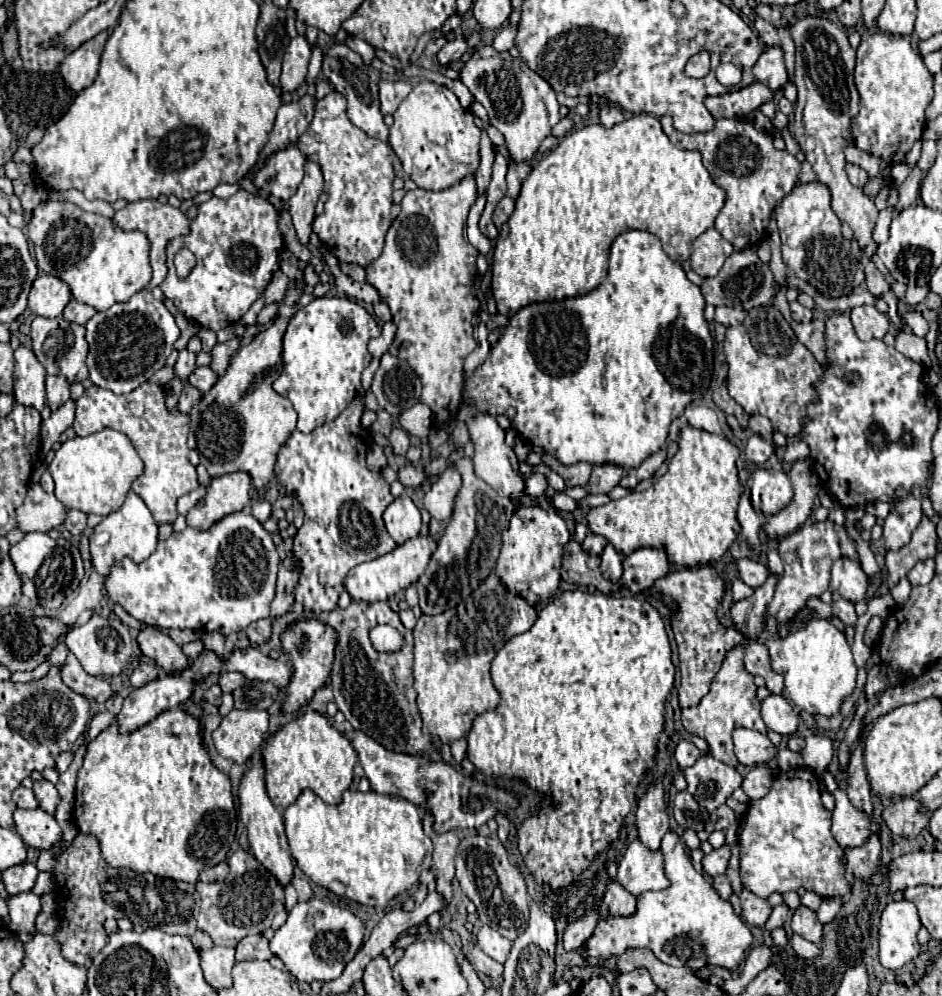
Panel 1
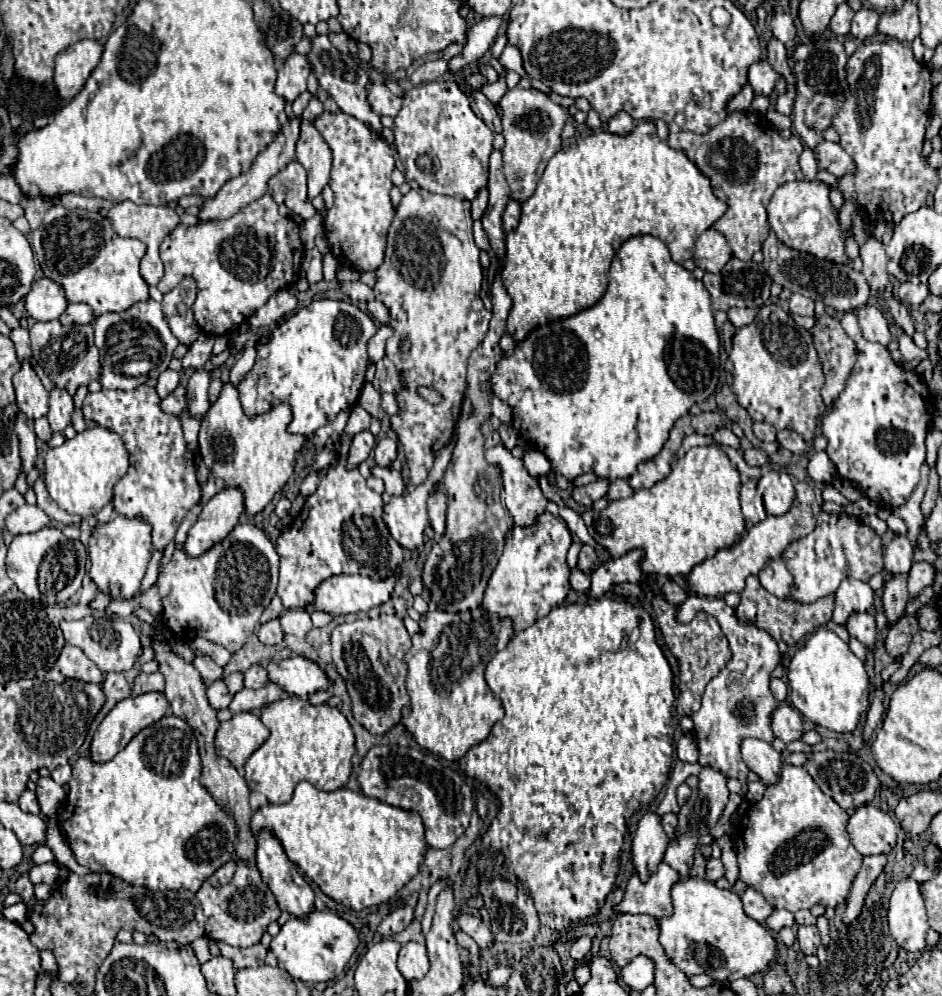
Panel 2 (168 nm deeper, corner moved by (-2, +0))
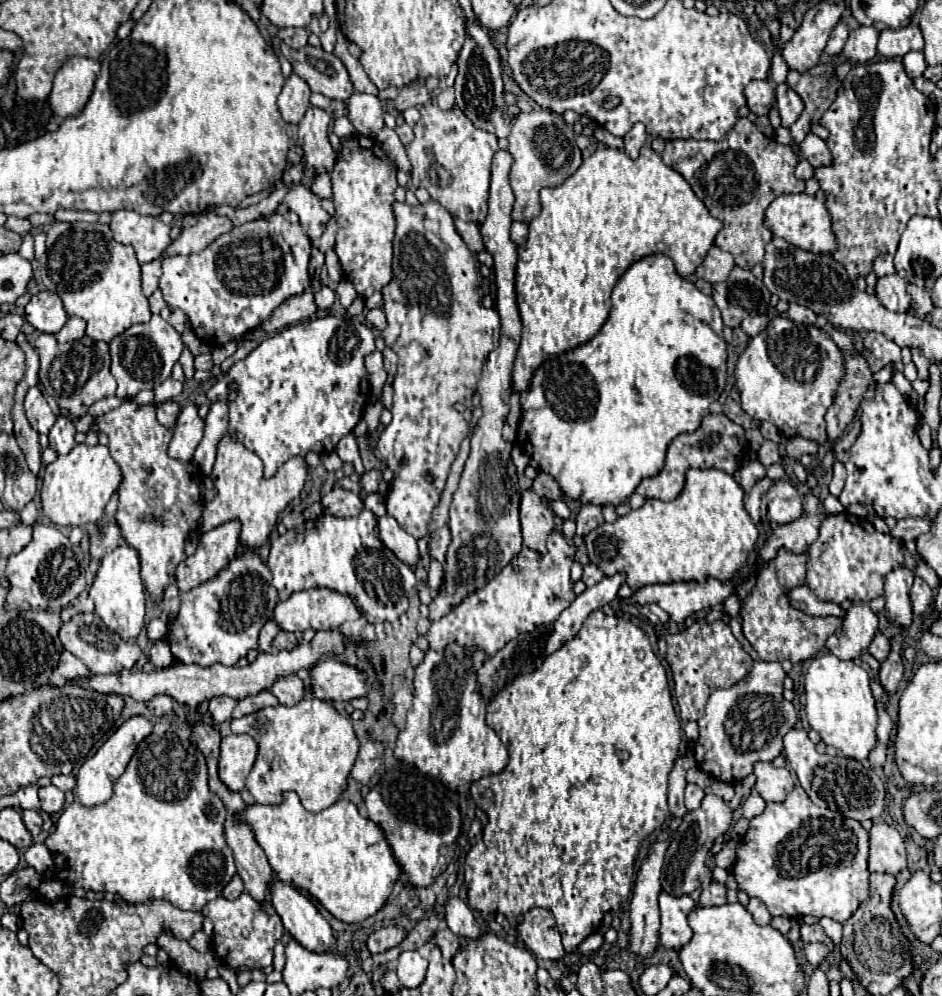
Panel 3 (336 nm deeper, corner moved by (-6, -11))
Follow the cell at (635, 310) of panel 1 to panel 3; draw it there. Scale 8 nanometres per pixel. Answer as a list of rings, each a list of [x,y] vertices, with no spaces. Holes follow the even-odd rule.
[[[650,254],[650,256],[636,260],[616,282],[616,286],[612,290],[610,316],[608,316],[606,324],[598,330],[598,334],[594,338],[590,338],[588,342],[546,360],[542,366],[538,366],[534,370],[530,388],[524,390],[522,396],[520,396],[522,418],[520,418],[518,436],[516,436],[518,446],[522,446],[522,450],[540,464],[542,472],[550,474],[560,484],[566,498],[578,500],[582,504],[592,502],[592,504],[600,504],[600,506],[604,506],[604,504],[618,506],[618,504],[626,502],[630,498],[630,494],[636,490],[636,486],[640,484],[642,478],[656,476],[662,470],[668,444],[678,434],[694,432],[700,426],[700,420],[710,412],[708,410],[710,404],[720,398],[720,394],[726,386],[726,342],[720,334],[722,334],[722,318],[720,318],[720,310],[716,308],[712,296],[702,294],[692,282],[684,280],[676,272],[676,268],[674,268],[674,264],[668,256]]]

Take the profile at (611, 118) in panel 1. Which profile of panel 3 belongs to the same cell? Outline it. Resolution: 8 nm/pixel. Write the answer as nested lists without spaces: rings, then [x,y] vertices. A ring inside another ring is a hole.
[[[642,122],[634,124],[634,128],[624,136],[624,152],[630,158],[638,158],[638,152],[646,144],[646,138],[648,138],[648,134],[644,130],[644,124]]]

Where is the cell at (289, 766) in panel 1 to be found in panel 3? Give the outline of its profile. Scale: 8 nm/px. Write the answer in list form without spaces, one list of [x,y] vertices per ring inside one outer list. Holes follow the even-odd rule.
[[[304,698],[294,706],[280,704],[276,708],[264,708],[260,712],[248,714],[240,720],[232,720],[230,730],[234,734],[250,734],[260,744],[260,756],[246,778],[246,788],[258,804],[274,806],[274,804],[282,802],[284,792],[296,792],[306,810],[320,812],[320,810],[332,806],[338,800],[338,796],[346,790],[350,770],[358,756],[358,740],[356,740],[350,720],[344,714],[340,714],[334,706],[330,706],[328,702],[316,700],[316,698]]]

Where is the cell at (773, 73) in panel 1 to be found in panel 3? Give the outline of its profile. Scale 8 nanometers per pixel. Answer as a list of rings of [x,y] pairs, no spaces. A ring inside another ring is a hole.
[[[752,80],[746,86],[744,94],[746,94],[746,100],[748,100],[750,112],[754,112],[756,116],[770,112],[772,104],[774,104],[774,88],[766,80]]]

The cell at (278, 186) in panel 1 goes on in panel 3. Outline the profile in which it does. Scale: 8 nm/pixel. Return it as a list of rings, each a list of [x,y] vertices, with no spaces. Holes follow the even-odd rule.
[[[292,184],[282,204],[300,216],[300,226],[312,240],[320,238],[330,214],[320,206],[320,198],[306,184]]]

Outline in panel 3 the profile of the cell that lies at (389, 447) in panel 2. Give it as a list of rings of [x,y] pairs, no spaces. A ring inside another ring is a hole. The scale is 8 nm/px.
[[[374,468],[374,470],[370,470],[370,472],[366,472],[366,474],[362,476],[360,484],[362,484],[362,488],[364,488],[366,492],[378,492],[380,480],[382,480],[382,470],[380,470],[380,468]]]

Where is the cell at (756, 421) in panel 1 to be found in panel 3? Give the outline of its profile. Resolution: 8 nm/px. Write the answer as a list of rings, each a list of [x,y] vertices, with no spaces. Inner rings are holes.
[[[764,440],[760,450],[758,450],[758,460],[768,468],[770,464],[780,462],[780,452],[778,452],[778,444],[772,440]]]

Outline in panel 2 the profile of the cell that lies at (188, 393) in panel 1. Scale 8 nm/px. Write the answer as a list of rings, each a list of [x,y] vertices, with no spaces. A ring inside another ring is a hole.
[[[176,387],[168,397],[164,397],[160,401],[160,409],[164,413],[172,413],[172,415],[180,415],[186,409],[186,389],[184,387]]]

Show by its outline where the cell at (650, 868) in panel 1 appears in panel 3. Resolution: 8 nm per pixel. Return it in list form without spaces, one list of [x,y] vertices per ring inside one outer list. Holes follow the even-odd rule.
[[[660,894],[660,942],[666,948],[678,950],[680,944],[686,944],[692,938],[692,930],[688,926],[686,914],[696,906],[696,902],[688,896],[672,896]]]

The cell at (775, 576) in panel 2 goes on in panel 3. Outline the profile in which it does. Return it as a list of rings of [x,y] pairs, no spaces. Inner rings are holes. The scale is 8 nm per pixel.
[[[794,586],[792,590],[788,590],[788,600],[796,610],[800,610],[804,614],[844,616],[844,610],[838,604],[824,604],[822,600],[816,600],[816,596],[812,596],[812,592],[808,592],[808,586]]]

